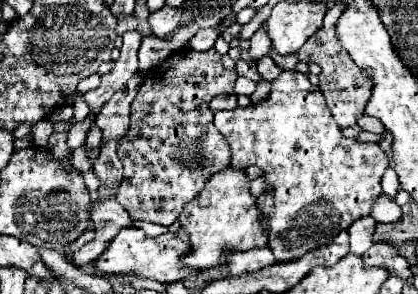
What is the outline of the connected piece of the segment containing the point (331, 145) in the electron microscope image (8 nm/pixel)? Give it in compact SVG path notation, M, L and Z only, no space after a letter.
M283 71L275 81L273 81L273 89L271 89L271 95L261 101L261 103L251 103L249 107L237 107L233 111L217 111L215 113L215 127L223 133L223 137L229 141L231 148L231 167L233 169L246 169L249 166L263 167L265 169L265 181L269 181L273 185L273 191L271 193L265 193L257 199L257 205L259 209L267 215L267 223L269 223L269 249L273 251L275 259L279 263L287 263L287 261L293 261L293 259L299 259L301 255L313 251L313 249L319 249L323 245L327 245L329 241L333 241L337 237L339 231L351 227L353 221L357 221L359 217L365 217L371 213L377 197L383 193L381 191L381 179L383 179L383 173L385 169L389 167L389 159L385 155L385 151L381 151L381 147L377 143L357 143L355 139L347 139L343 137L339 125L335 123L335 119L331 117L331 111L323 99L323 93L311 85L309 77L305 73L299 73L299 71Z

